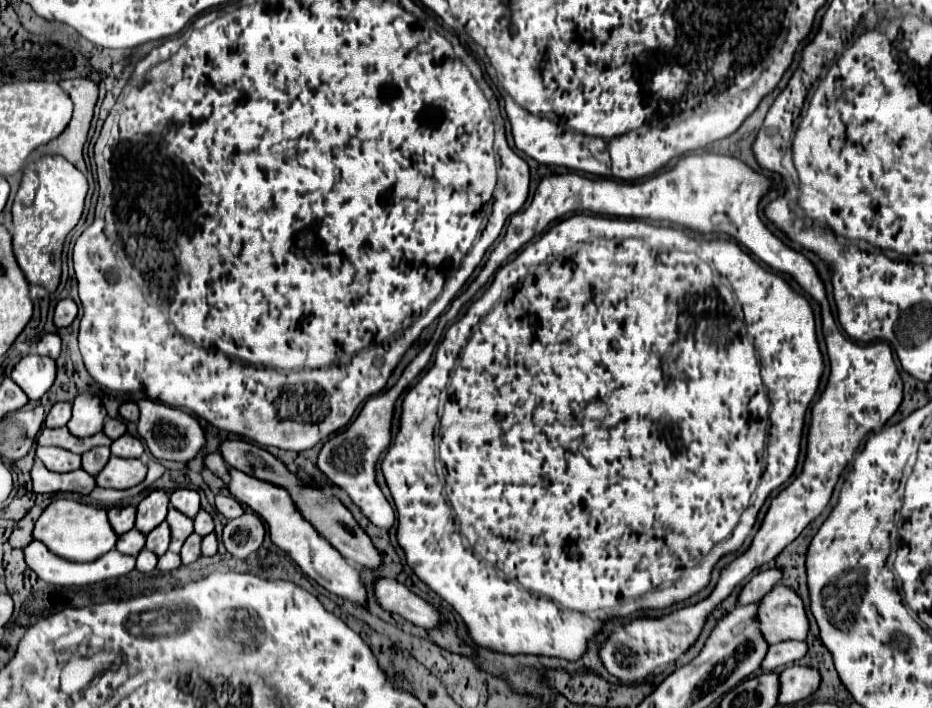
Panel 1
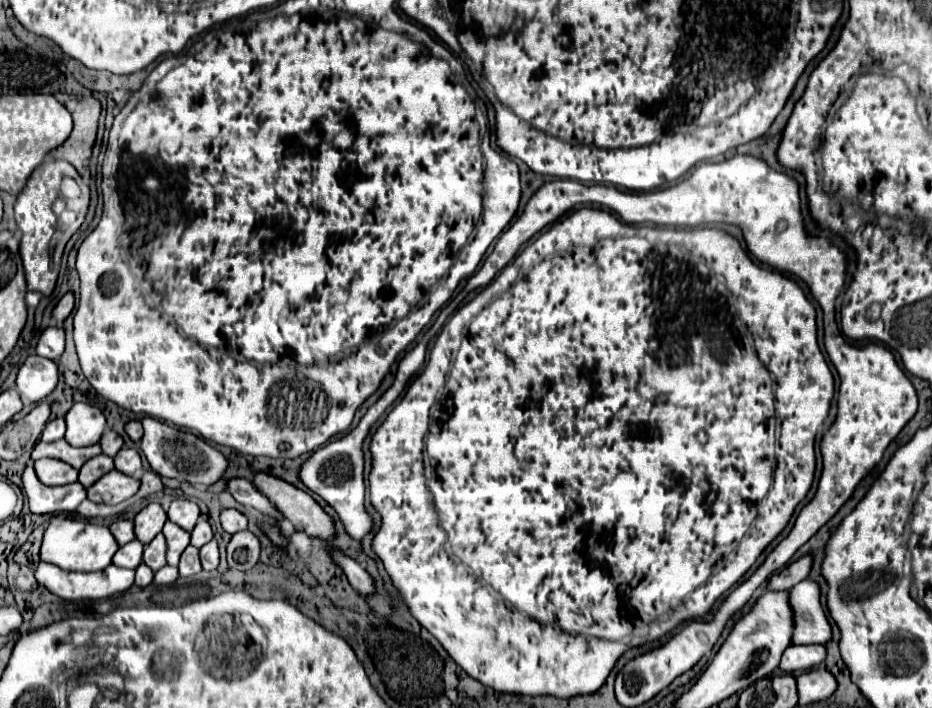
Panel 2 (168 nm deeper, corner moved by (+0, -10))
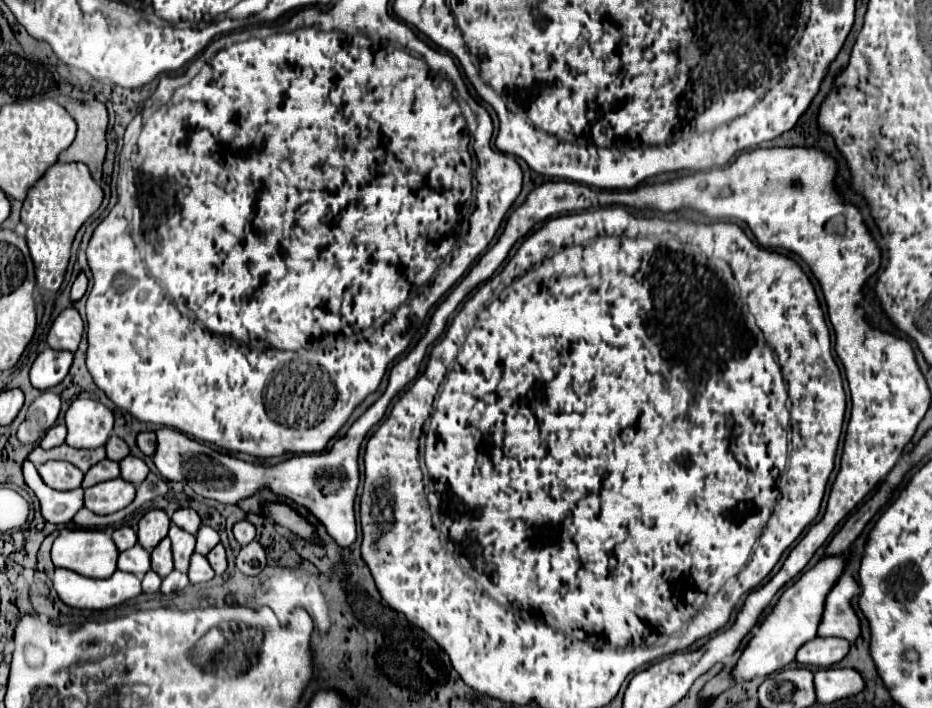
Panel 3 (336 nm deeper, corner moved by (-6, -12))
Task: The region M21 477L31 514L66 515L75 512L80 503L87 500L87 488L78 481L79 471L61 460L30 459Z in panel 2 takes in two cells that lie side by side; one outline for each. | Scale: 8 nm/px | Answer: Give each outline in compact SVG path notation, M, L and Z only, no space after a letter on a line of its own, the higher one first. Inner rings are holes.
M32 459L21 477L31 514L66 515L75 512L80 503L87 500L87 488L79 481L53 487L42 484L35 472Z
M39 459L33 461L35 472L42 484L48 486L64 486L77 482L79 471L70 464L55 459Z

